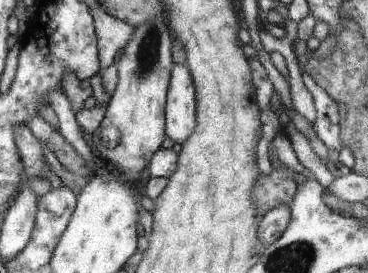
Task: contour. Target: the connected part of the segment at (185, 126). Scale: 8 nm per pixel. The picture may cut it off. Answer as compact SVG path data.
M176 65L172 73L171 88L167 90L167 135L178 144L190 138L196 128L196 91L194 79L186 65Z

